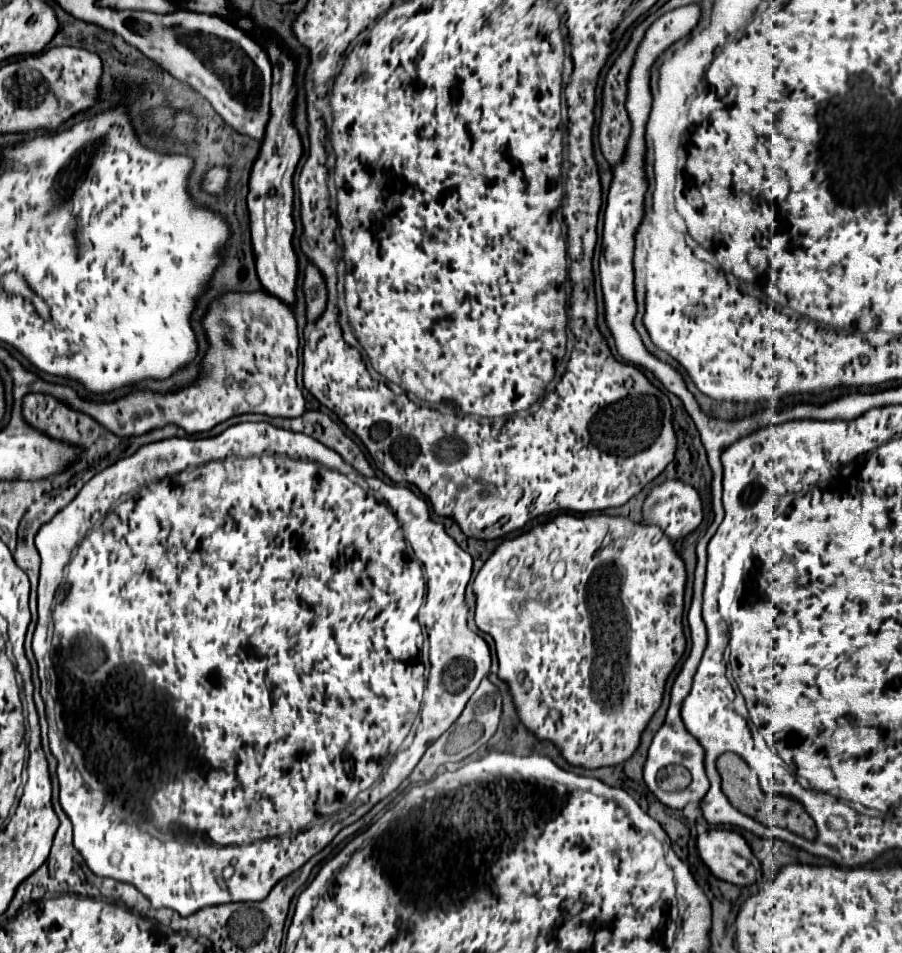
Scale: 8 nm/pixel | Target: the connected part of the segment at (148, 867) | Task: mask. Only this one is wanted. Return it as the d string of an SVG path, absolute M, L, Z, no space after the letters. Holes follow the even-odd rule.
M244 422L244 424L236 424L230 426L228 430L224 430L222 434L214 436L214 438L198 438L198 440L188 440L188 438L170 438L164 442L154 442L154 444L146 444L140 450L136 450L132 456L118 460L116 464L104 468L102 472L98 472L90 482L86 482L80 490L80 494L76 494L76 498L64 508L60 510L48 524L44 524L38 534L36 534L36 550L40 554L41 565L40 575L37 588L37 611L38 624L32 639L32 650L38 664L44 664L46 656L52 656L52 646L54 646L54 658L52 658L52 668L54 668L54 686L56 686L56 720L60 726L60 716L64 722L64 734L66 738L66 748L62 742L62 734L55 725L50 725L49 736L50 750L57 759L57 776L59 780L59 802L62 810L66 812L66 816L72 822L74 828L74 848L82 854L82 858L86 860L88 868L96 874L96 876L104 876L104 878L114 878L118 882L126 882L136 886L152 904L152 908L172 908L176 910L180 916L190 916L194 912L198 912L200 908L206 906L218 906L218 904L228 904L228 902L256 902L256 900L264 900L270 890L274 888L276 882L280 882L282 878L286 878L288 874L292 874L294 870L298 870L304 862L308 862L314 854L318 854L326 844L332 842L332 838L350 822L362 818L378 800L386 798L392 790L396 790L400 786L400 782L404 778L410 776L410 772L414 770L414 766L420 762L422 754L426 752L426 748L440 738L440 734L444 734L454 720L460 716L460 712L464 710L468 698L474 694L474 690L478 688L480 680L488 674L490 670L490 648L486 644L486 640L482 636L478 636L476 632L470 630L468 626L468 612L470 608L466 606L466 598L462 600L462 594L466 592L470 574L472 574L472 556L462 550L454 538L448 536L448 532L444 530L442 524L432 522L430 520L430 512L428 512L428 504L422 496L416 496L410 488L406 486L396 486L396 484L388 484L380 478L366 478L368 486L374 492L380 492L380 500L372 498L372 494L368 490L364 490L360 484L352 482L346 474L344 474L344 466L346 462L340 458L340 454L336 454L334 450L328 450L324 444L316 442L310 436L298 434L298 432L288 432L284 428L276 428L272 424L266 422ZM50 620L54 624L54 638L52 638L52 646L50 646ZM422 635L425 638L430 638L430 672L426 674L426 666L420 660L420 650L422 650ZM98 784L106 784L106 790L98 788ZM362 790L370 790L370 798L368 802L360 804L354 808L356 796ZM328 816L328 820L320 826L308 826L312 822L316 822L318 818ZM194 832L194 842L180 842L186 840L184 836ZM236 860L234 865L235 874L224 880L222 872L226 866L232 866L232 862Z

